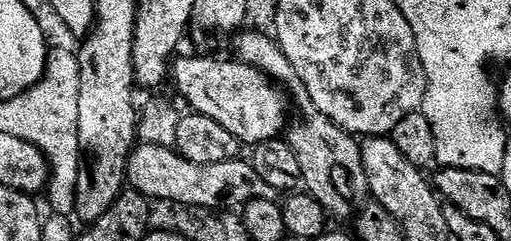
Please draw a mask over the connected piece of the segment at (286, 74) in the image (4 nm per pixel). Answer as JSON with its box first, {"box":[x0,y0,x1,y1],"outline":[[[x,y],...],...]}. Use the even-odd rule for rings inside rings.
{"box":[234,28,371,219],"outline":[[[250,28],[244,29],[234,39],[235,50],[239,53],[236,54],[238,61],[263,71],[268,78],[282,84],[288,91],[291,89],[297,101],[304,102],[303,118],[297,119],[296,122],[294,119],[290,123],[285,141],[296,153],[306,193],[320,202],[326,208],[328,215],[335,217],[336,214],[339,218],[350,219],[367,205],[371,192],[369,180],[365,176],[363,147],[352,135],[342,130],[333,120],[329,120],[308,100],[307,90],[303,87],[303,81],[295,74],[293,64],[289,64],[278,41],[270,33],[267,34],[258,34]]]}

